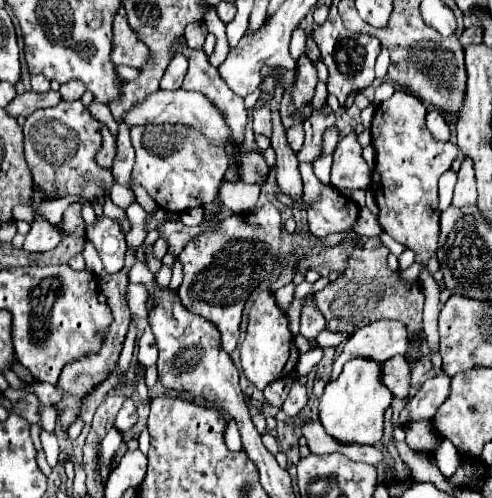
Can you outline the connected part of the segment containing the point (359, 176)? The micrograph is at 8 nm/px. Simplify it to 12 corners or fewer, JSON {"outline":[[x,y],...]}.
{"outline":[[356,133],[334,149],[330,185],[338,191],[370,187]]}

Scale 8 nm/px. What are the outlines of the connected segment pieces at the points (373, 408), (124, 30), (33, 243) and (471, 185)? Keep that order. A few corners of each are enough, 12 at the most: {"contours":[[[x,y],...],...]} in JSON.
{"contours":[[[352,359],[320,399],[324,431],[376,445],[392,393],[380,363]],[[124,9],[114,17],[112,63],[146,65]],[[40,215],[24,241],[26,253],[46,253],[60,243],[60,229]],[[464,155],[454,205],[476,203],[474,161]]]}

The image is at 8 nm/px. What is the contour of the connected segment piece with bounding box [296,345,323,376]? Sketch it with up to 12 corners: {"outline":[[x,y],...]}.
{"outline":[[322,347],[300,355],[296,371],[307,376],[322,360]]}

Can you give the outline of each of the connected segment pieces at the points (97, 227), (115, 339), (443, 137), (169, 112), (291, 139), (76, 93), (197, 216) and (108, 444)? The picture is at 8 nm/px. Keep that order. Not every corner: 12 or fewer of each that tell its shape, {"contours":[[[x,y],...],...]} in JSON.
{"contours":[[[98,215],[86,223],[108,273],[124,267],[126,241],[120,221]],[[124,271],[106,275],[100,291],[114,317],[96,355],[70,361],[52,407],[64,431],[84,399],[116,367],[132,319]],[[440,111],[428,113],[426,125],[438,141],[450,141]],[[158,89],[126,111],[136,125],[184,123],[230,145],[222,113],[202,93]],[[302,125],[290,127],[288,143],[298,153],[304,141]],[[78,79],[60,85],[64,101],[76,101],[86,87]],[[188,209],[180,221],[188,227],[200,225],[204,209]],[[115,427],[100,442],[98,463],[105,482],[122,442]]]}

